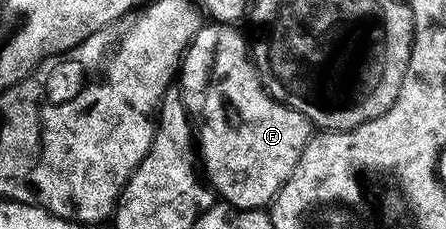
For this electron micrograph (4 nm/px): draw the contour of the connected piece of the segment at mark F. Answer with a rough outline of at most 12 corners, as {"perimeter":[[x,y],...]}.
{"perimeter":[[200,26],[182,94],[224,204],[266,208],[313,124],[237,28]]}

